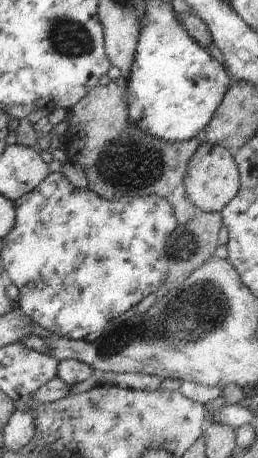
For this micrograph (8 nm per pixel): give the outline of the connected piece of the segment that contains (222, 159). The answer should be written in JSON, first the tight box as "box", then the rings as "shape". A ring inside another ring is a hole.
{"box":[184,143,240,213],"shape":[[[201,143],[187,163],[184,187],[196,208],[205,213],[220,213],[240,187],[240,174],[231,151],[221,145]]]}

